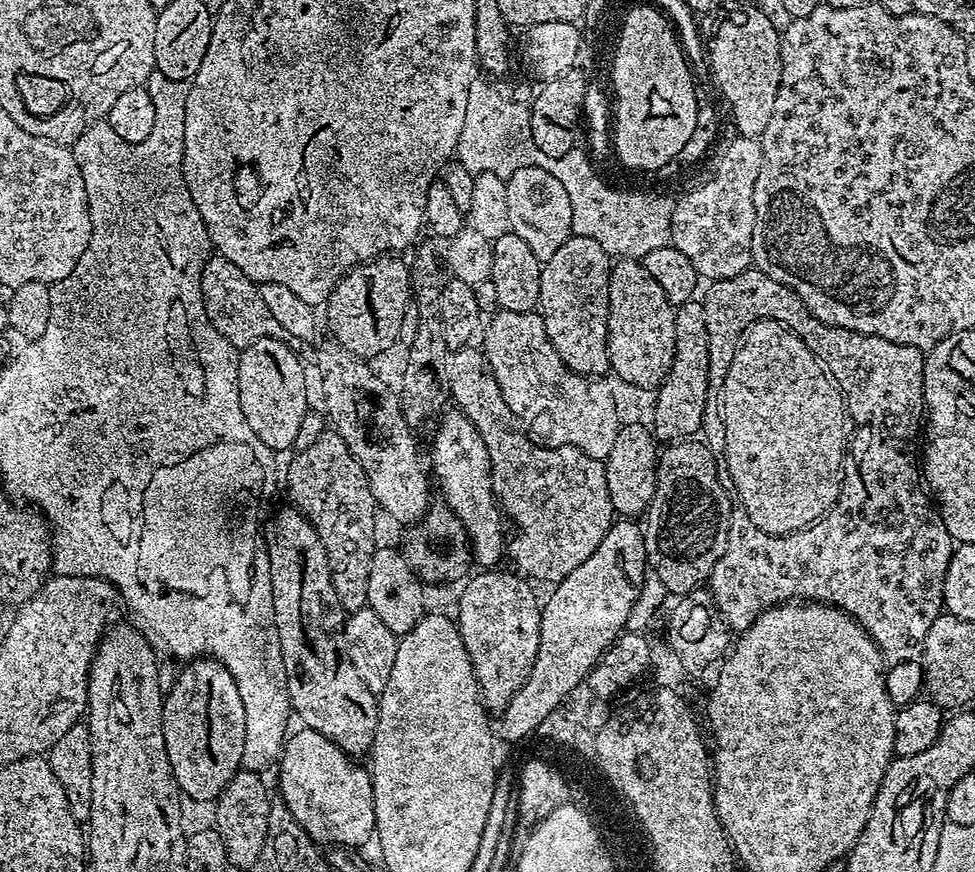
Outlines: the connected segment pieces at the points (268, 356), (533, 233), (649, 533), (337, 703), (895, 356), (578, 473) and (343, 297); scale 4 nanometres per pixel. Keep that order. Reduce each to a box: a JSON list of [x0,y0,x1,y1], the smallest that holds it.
[[236,337,309,450],[506,166,573,262],[642,438,734,598],[262,506,378,758],[702,266,925,414],[446,346,614,586],[326,254,410,358]]

